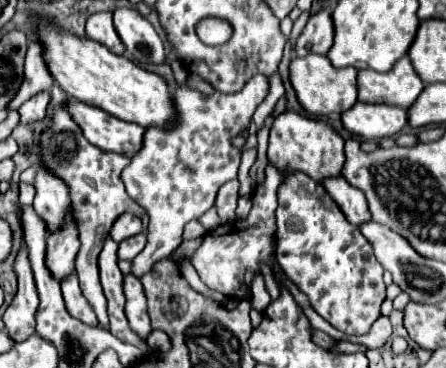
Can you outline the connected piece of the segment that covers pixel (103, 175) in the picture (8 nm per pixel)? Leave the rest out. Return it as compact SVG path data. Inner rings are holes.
M56 110L54 112L54 128L42 134L38 148L34 146L34 152L42 158L42 162L56 172L70 188L70 198L76 210L76 220L78 220L78 232L80 232L80 252L76 256L76 272L80 278L80 288L82 294L88 298L90 306L94 308L100 326L108 328L108 314L106 314L106 298L98 280L98 254L102 250L104 238L110 232L114 220L124 214L132 212L136 216L144 216L146 210L138 206L126 192L124 182L122 182L122 170L128 166L130 159L120 156L120 166L118 166L118 156L112 152L102 152L100 148L92 146L86 142L84 134L80 134L80 126L72 122L72 116L66 110ZM84 146L84 150L82 150ZM120 168L120 170L118 170Z

